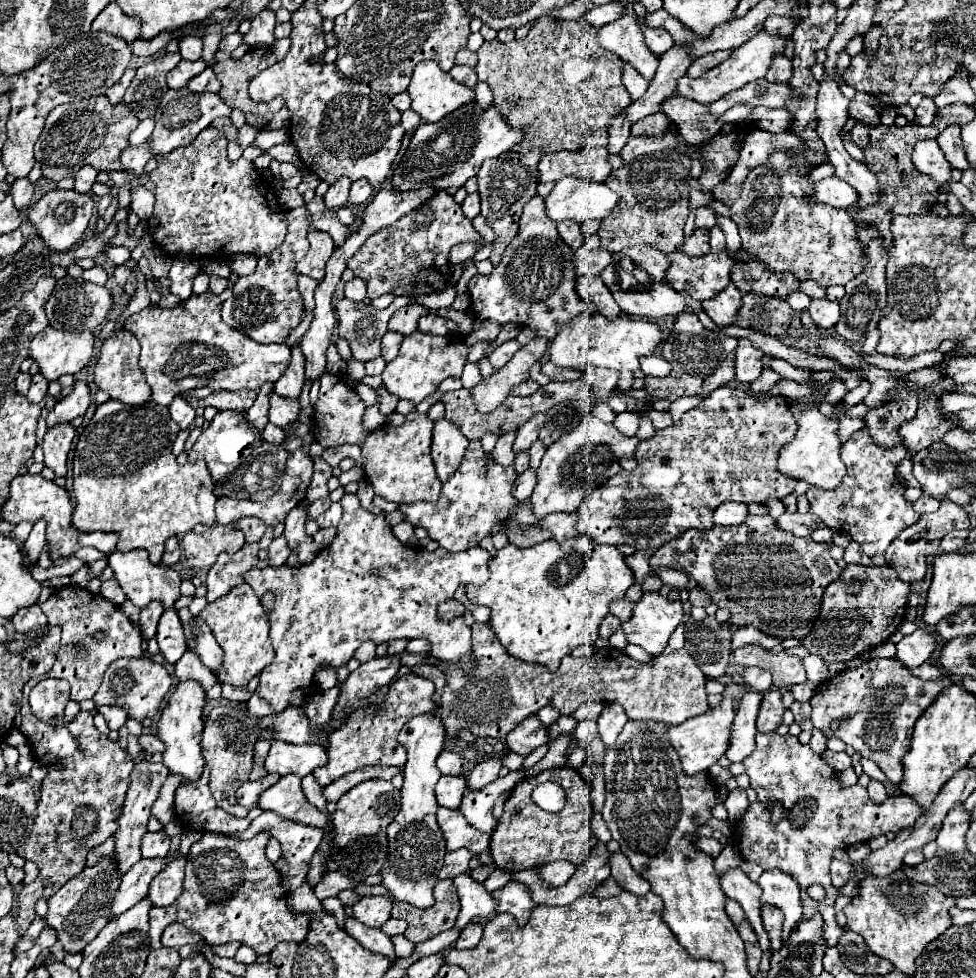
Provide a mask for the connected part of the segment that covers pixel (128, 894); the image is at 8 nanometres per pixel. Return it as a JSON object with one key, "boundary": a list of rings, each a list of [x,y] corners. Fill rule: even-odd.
{"boundary":[[[173,857],[139,859],[121,879],[119,891],[117,891],[115,899],[113,899],[111,919],[121,915],[123,911],[127,911],[129,907],[133,907],[139,899],[147,897],[147,891],[149,891],[149,885],[151,885],[153,877],[159,875],[171,861],[173,861]]]}

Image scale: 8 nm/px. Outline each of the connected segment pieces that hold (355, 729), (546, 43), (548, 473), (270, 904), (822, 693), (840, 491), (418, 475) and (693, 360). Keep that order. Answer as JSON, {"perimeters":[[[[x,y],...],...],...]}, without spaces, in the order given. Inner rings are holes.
{"perimeters":[[[[405,675],[397,679],[395,683],[389,685],[389,699],[385,707],[381,707],[379,713],[367,711],[365,717],[357,715],[345,723],[345,727],[339,727],[337,731],[331,731],[329,735],[329,747],[327,747],[327,757],[329,763],[321,769],[315,769],[313,775],[321,787],[333,783],[341,775],[367,767],[367,765],[391,765],[391,767],[403,767],[407,753],[405,749],[397,743],[397,733],[405,725],[409,717],[427,713],[435,707],[433,703],[433,683],[429,679],[417,677],[417,675]]],[[[541,17],[525,39],[513,39],[511,43],[501,43],[497,39],[485,41],[477,51],[479,63],[475,73],[479,81],[487,83],[501,111],[505,111],[505,121],[515,127],[525,127],[525,137],[513,151],[525,151],[541,147],[545,153],[555,153],[559,149],[577,151],[581,147],[607,145],[607,127],[611,117],[631,103],[629,93],[621,83],[623,61],[611,51],[605,51],[597,43],[597,29],[587,21],[559,21]]],[[[585,415],[581,423],[571,429],[567,435],[559,437],[547,447],[543,461],[537,469],[537,487],[531,495],[531,505],[537,517],[545,517],[553,511],[577,511],[581,499],[603,485],[607,479],[621,471],[619,459],[625,455],[635,455],[639,439],[625,437],[615,429],[613,423],[603,423],[593,415]]],[[[267,831],[257,833],[249,841],[203,833],[203,837],[189,849],[179,901],[149,911],[151,947],[159,949],[163,929],[175,921],[199,933],[209,945],[239,941],[251,947],[257,955],[269,955],[281,941],[301,943],[309,931],[311,915],[295,913],[287,907],[281,875],[265,857],[269,839],[271,835]]],[[[877,659],[867,661],[855,669],[847,669],[819,685],[811,697],[811,721],[827,737],[837,737],[851,745],[861,757],[867,757],[879,765],[893,785],[903,781],[903,757],[911,747],[911,735],[915,719],[935,701],[935,697],[951,685],[951,679],[941,681],[921,681],[909,669],[905,669],[897,659]],[[833,719],[843,721],[837,731],[829,729]]],[[[865,427],[853,433],[847,443],[843,443],[841,453],[841,459],[849,467],[849,473],[839,483],[839,487],[811,487],[805,495],[811,503],[811,513],[819,515],[827,527],[849,533],[851,539],[859,541],[863,551],[873,557],[875,553],[883,553],[905,527],[913,525],[919,519],[911,503],[903,497],[903,483],[895,479],[895,467],[903,457],[907,457],[907,451],[903,445],[893,449],[879,447],[869,437],[869,431]]],[[[411,411],[401,427],[379,427],[367,435],[363,443],[365,475],[377,495],[393,503],[437,501],[441,481],[431,461],[431,429],[433,421],[425,413]]],[[[691,313],[679,315],[669,337],[665,339],[661,347],[663,359],[671,363],[671,373],[663,379],[645,377],[645,389],[651,393],[651,401],[657,401],[657,399],[675,401],[685,395],[707,397],[717,387],[727,385],[735,377],[733,355],[735,355],[737,345],[738,339],[735,337],[727,337],[727,335],[719,335],[719,333],[703,329],[697,315],[691,315]]]]}

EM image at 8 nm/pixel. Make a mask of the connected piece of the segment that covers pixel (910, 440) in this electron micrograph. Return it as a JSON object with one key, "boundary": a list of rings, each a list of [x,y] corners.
{"boundary":[[[921,387],[917,395],[919,395],[917,415],[905,421],[899,429],[903,445],[911,455],[933,445],[935,441],[941,441],[947,431],[959,425],[955,419],[947,419],[947,413],[939,407],[941,395],[937,395],[931,387]]]}

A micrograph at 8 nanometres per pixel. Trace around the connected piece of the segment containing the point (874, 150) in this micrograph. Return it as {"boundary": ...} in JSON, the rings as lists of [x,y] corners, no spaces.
{"boundary":[[[908,123],[905,127],[895,127],[895,125],[889,125],[889,127],[887,125],[869,127],[869,145],[863,147],[863,151],[865,151],[865,165],[869,167],[869,171],[877,177],[877,181],[881,185],[879,203],[883,207],[879,203],[871,205],[871,207],[863,207],[863,209],[859,209],[857,205],[851,205],[847,209],[847,213],[855,219],[857,229],[861,229],[861,227],[875,227],[881,235],[889,235],[891,219],[895,215],[929,213],[931,207],[937,203],[937,197],[939,197],[937,183],[917,171],[913,161],[911,161],[911,153],[913,153],[913,147],[915,147],[917,141],[928,139],[928,128],[927,130],[925,128],[917,123]]]}

